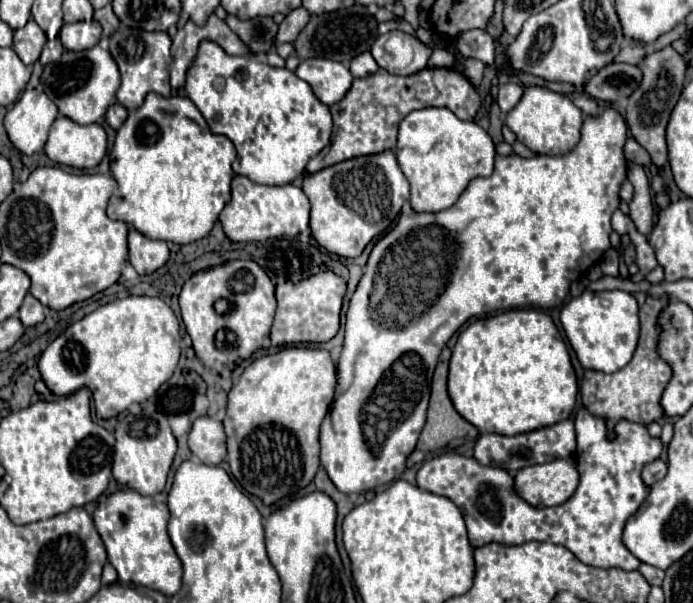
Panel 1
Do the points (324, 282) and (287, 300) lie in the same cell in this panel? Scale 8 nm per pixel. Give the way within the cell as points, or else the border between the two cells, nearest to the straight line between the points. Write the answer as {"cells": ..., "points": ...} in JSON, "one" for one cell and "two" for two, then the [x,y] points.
{"cells":"one","points":[[305,289]]}

